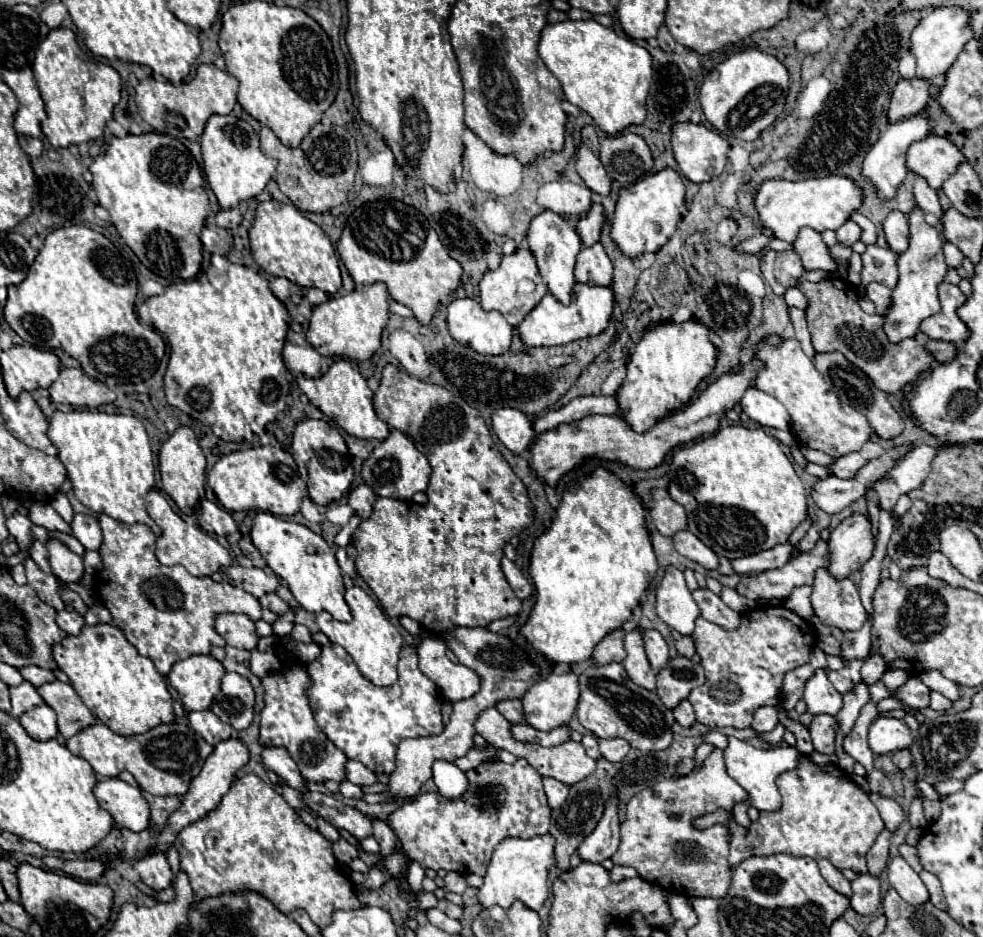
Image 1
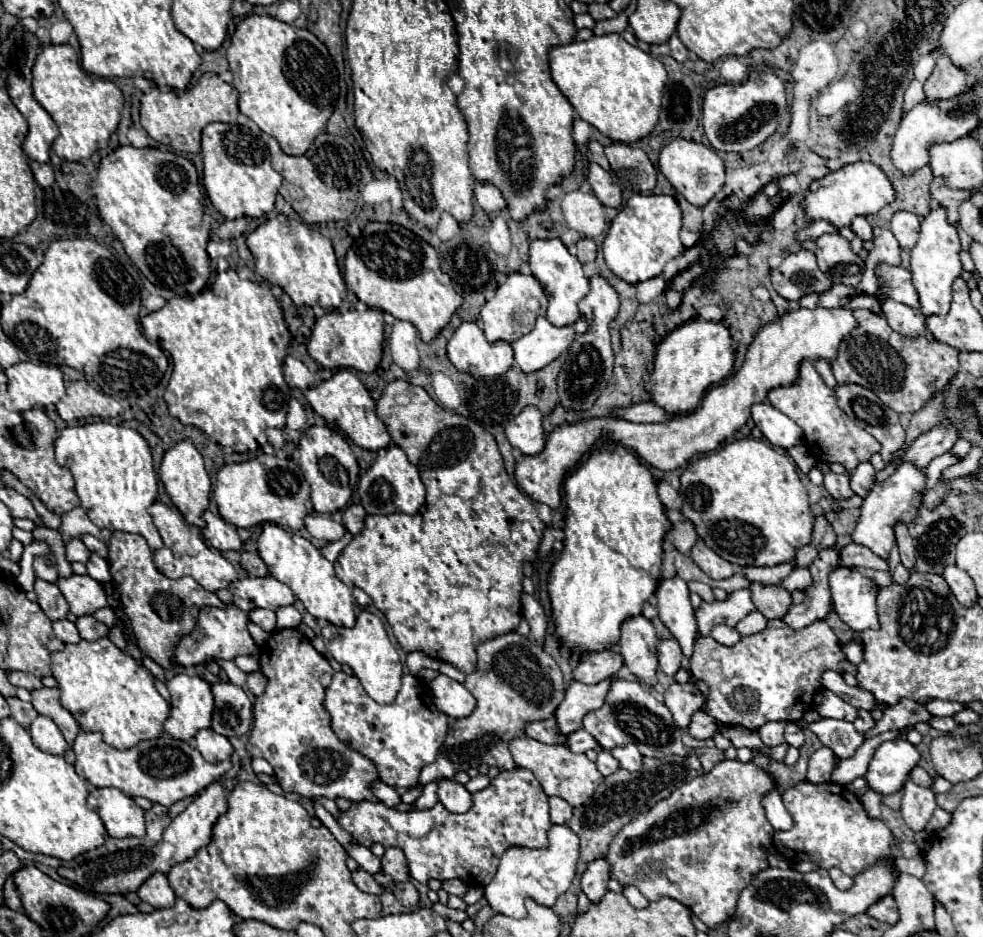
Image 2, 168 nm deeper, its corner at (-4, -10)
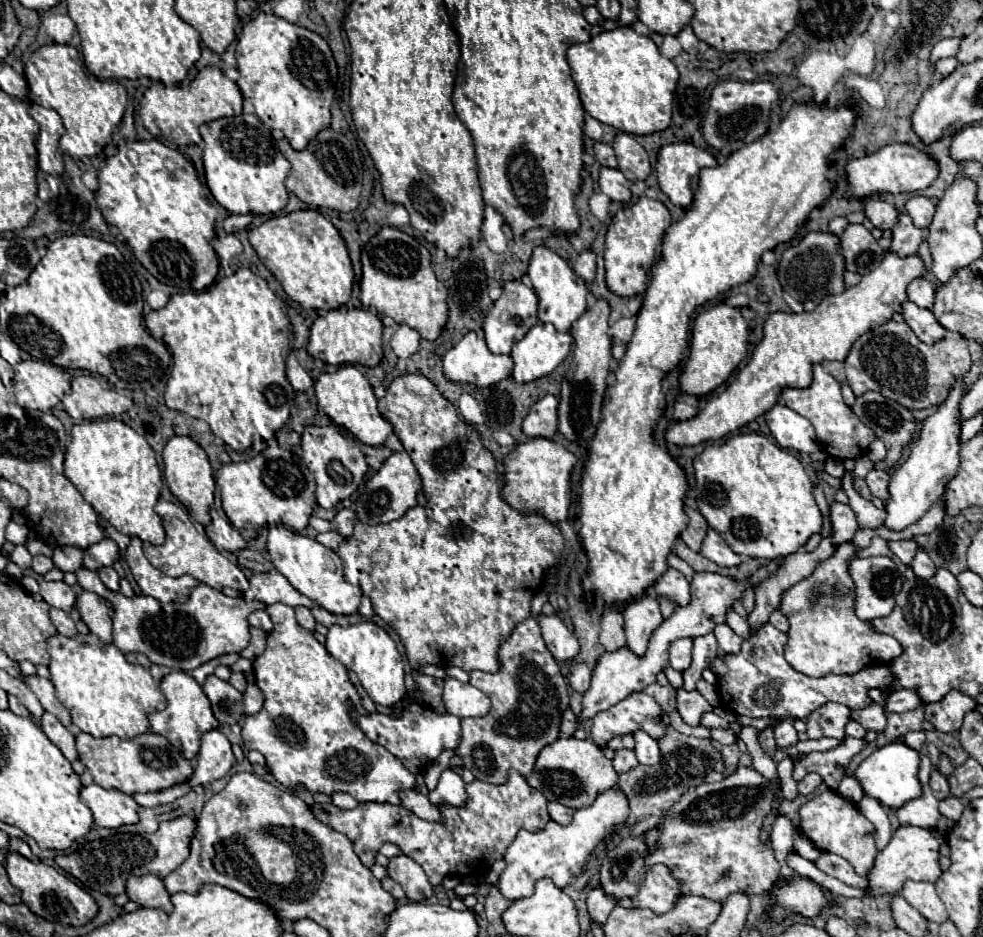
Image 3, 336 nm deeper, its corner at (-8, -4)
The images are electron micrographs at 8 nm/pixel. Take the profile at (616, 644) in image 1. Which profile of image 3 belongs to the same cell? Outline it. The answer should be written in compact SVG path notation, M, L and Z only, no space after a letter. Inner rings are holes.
M572 663L570 671L568 671L568 685L578 691L584 693L590 685L592 679L592 667L588 667L586 663Z

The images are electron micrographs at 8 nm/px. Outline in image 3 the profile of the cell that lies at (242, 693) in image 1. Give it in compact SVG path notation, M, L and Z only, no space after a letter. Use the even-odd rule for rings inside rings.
M208 675L204 681L204 693L212 703L212 713L222 725L234 725L244 717L242 693L234 689L228 681Z

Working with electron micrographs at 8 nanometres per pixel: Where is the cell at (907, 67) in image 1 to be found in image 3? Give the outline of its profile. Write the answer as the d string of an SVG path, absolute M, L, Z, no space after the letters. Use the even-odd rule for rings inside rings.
M942 39L938 41L932 51L930 51L930 65L936 65L938 59L944 59L944 57L952 57L956 53L956 45L960 45L960 39Z

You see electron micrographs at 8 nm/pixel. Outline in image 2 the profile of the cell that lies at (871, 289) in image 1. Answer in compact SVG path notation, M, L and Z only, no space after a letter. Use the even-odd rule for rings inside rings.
M888 299L888 301L882 303L882 311L884 311L890 327L894 331L898 331L900 335L904 335L904 337L920 337L920 335L924 335L924 331L926 331L924 321L926 319L916 309Z

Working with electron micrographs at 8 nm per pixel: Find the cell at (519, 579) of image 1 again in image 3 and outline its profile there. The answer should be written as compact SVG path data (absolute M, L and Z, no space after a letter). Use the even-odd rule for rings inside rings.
M540 615L538 625L542 629L542 637L546 641L546 647L558 661L566 661L576 657L580 645L574 637L574 633L564 625L564 621L558 615Z

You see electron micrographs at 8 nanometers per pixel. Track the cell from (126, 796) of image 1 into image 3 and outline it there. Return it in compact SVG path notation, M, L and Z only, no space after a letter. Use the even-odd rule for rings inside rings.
M96 783L82 787L80 799L92 809L94 823L104 829L116 829L122 825L138 823L138 803L132 795L118 789L104 789Z

